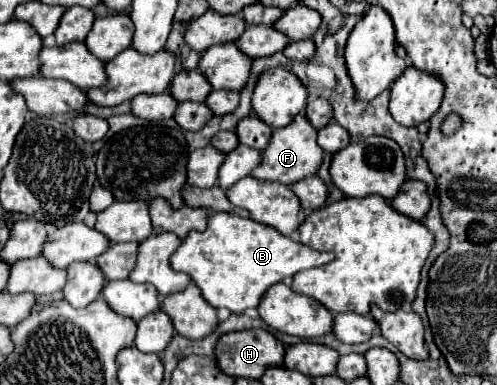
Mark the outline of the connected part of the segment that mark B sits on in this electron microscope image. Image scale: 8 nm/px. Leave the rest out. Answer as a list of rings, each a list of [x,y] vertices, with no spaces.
[[[211,213],[207,229],[191,231],[173,253],[171,267],[189,273],[213,307],[227,307],[233,313],[243,313],[247,307],[257,307],[271,285],[279,281],[289,283],[295,273],[321,267],[333,259],[335,253],[311,249],[269,225],[229,213]]]

